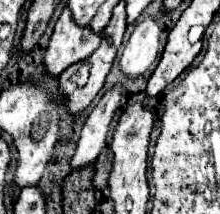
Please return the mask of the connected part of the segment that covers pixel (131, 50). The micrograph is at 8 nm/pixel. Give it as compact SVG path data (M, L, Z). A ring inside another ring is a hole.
M148 17L140 25L136 25L134 33L130 35L120 55L120 71L124 73L126 79L142 77L158 59L160 33L162 29L154 17Z

